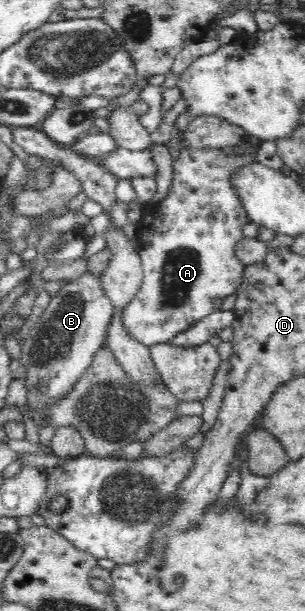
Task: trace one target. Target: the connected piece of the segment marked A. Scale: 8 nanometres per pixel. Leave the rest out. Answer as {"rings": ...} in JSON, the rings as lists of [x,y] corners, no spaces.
{"rings":[[[245,144],[225,150],[185,150],[181,147],[180,158],[173,162],[174,179],[168,196],[162,202],[147,207],[136,224],[139,233],[136,247],[141,256],[143,281],[134,300],[121,310],[119,320],[123,332],[140,345],[151,348],[168,343],[168,339],[178,331],[220,310],[222,299],[241,285],[245,267],[234,258],[233,246],[244,237],[242,226],[249,220],[235,198],[227,176],[234,167],[256,159],[255,149],[244,155]]]}

